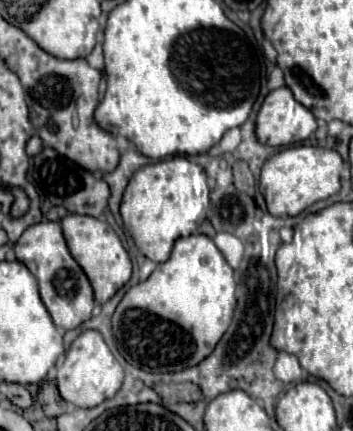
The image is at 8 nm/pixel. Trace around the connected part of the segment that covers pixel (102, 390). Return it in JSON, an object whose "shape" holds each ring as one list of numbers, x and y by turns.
{"shape":[[84,331,74,339,66,353,66,361,58,369,58,391,64,401,76,405,76,407,96,407,102,401,116,395,124,379,124,369,104,343,102,335,98,331]]}

